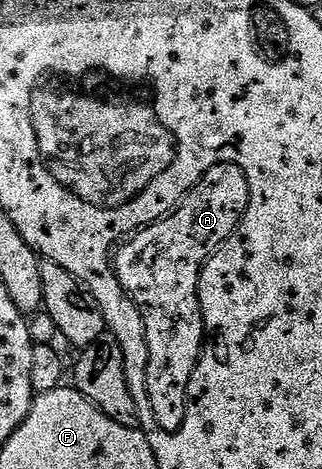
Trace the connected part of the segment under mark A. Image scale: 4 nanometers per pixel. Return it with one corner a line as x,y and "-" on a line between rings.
221,162
183,195
170,214
135,231
115,251
115,274
142,316
143,370
150,414
154,423
169,434
178,431
186,419
188,384
205,345
198,294
202,265
234,233
249,202
247,174
235,162

